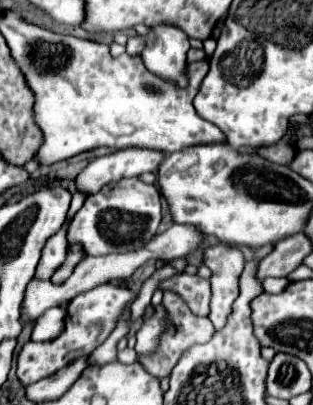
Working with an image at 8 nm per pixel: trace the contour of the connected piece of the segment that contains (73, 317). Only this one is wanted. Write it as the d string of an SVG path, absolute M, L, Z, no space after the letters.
M108 285L108 287L96 287L92 291L86 291L78 297L74 297L68 303L68 315L64 319L64 331L52 339L52 341L28 341L20 353L18 353L18 369L16 375L20 379L20 383L26 387L30 383L36 383L52 373L56 373L60 367L72 363L74 357L78 355L90 355L96 345L100 345L116 327L118 317L124 313L124 309L132 303L134 295L130 289L120 289L116 285Z

